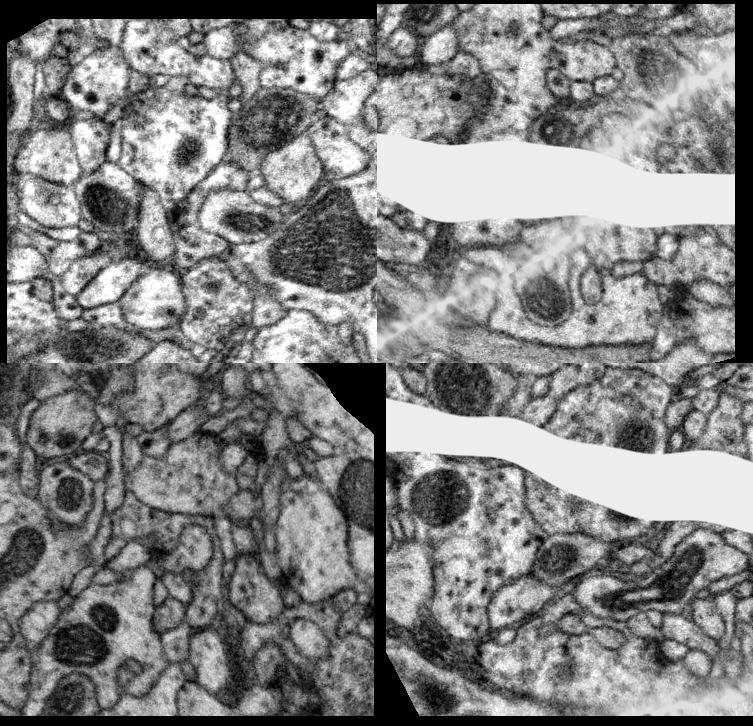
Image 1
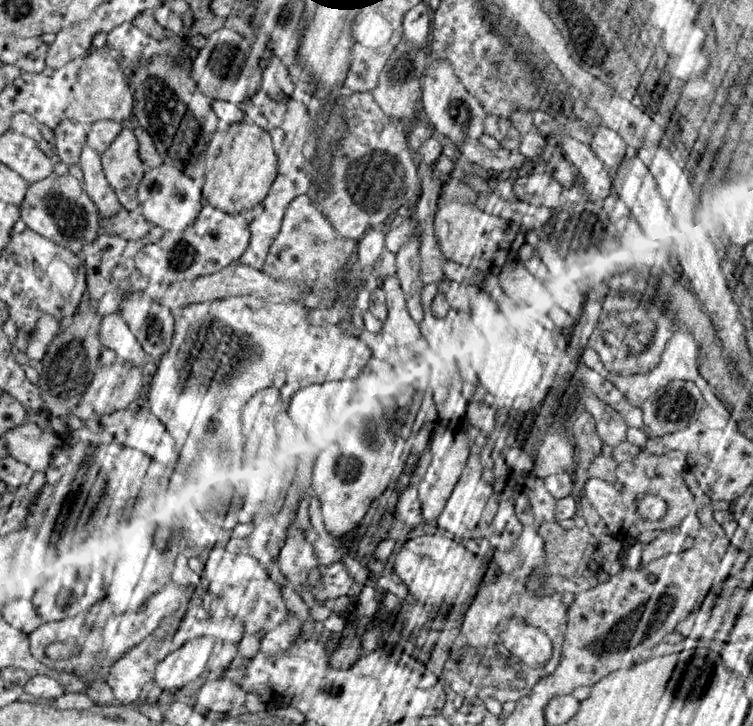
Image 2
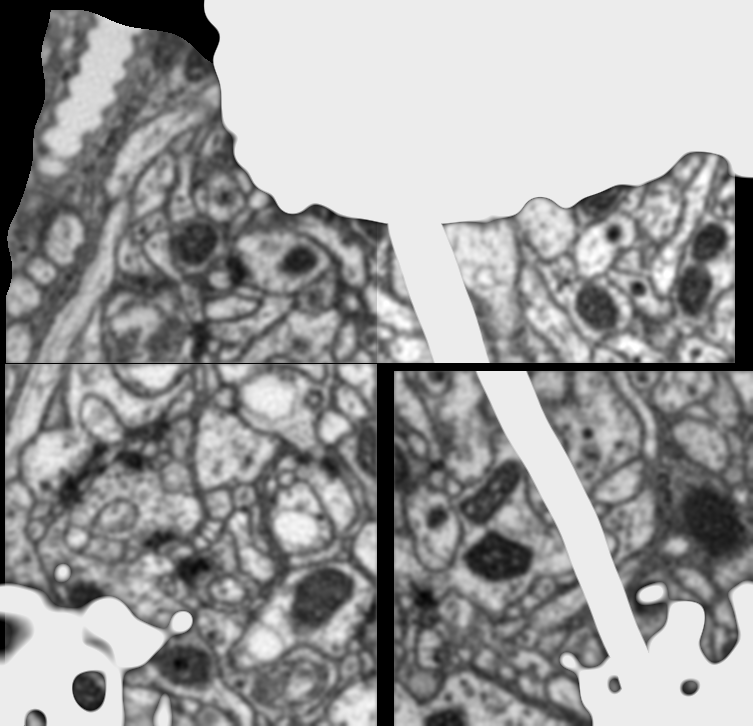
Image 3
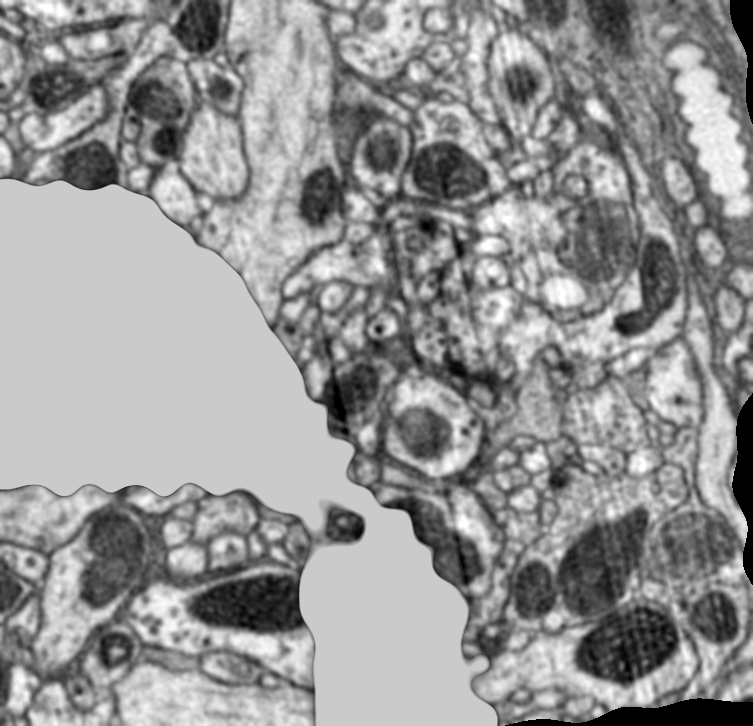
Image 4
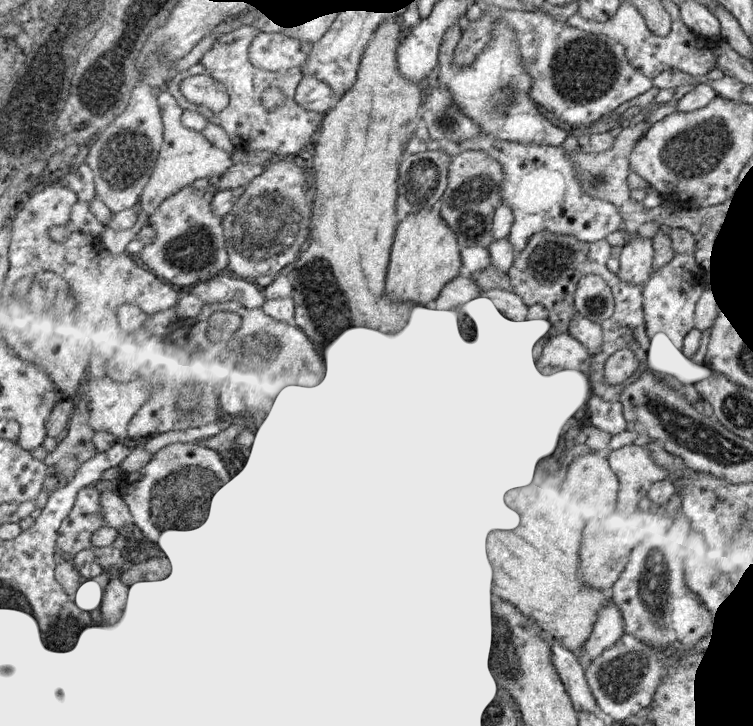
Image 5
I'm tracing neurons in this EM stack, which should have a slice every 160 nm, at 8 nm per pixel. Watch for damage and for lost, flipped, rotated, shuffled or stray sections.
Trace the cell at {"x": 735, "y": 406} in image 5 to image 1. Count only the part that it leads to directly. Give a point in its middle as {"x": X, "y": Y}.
{"x": 152, "y": 47}

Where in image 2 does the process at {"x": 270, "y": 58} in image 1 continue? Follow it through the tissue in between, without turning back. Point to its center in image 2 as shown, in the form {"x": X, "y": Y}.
{"x": 33, "y": 443}

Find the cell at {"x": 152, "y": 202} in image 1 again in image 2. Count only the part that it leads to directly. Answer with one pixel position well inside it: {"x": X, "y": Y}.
{"x": 130, "y": 226}

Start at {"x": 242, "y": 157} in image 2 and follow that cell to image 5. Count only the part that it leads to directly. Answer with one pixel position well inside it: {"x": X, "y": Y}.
{"x": 424, "y": 255}

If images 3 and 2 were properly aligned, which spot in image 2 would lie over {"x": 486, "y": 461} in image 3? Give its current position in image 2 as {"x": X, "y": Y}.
{"x": 280, "y": 427}

